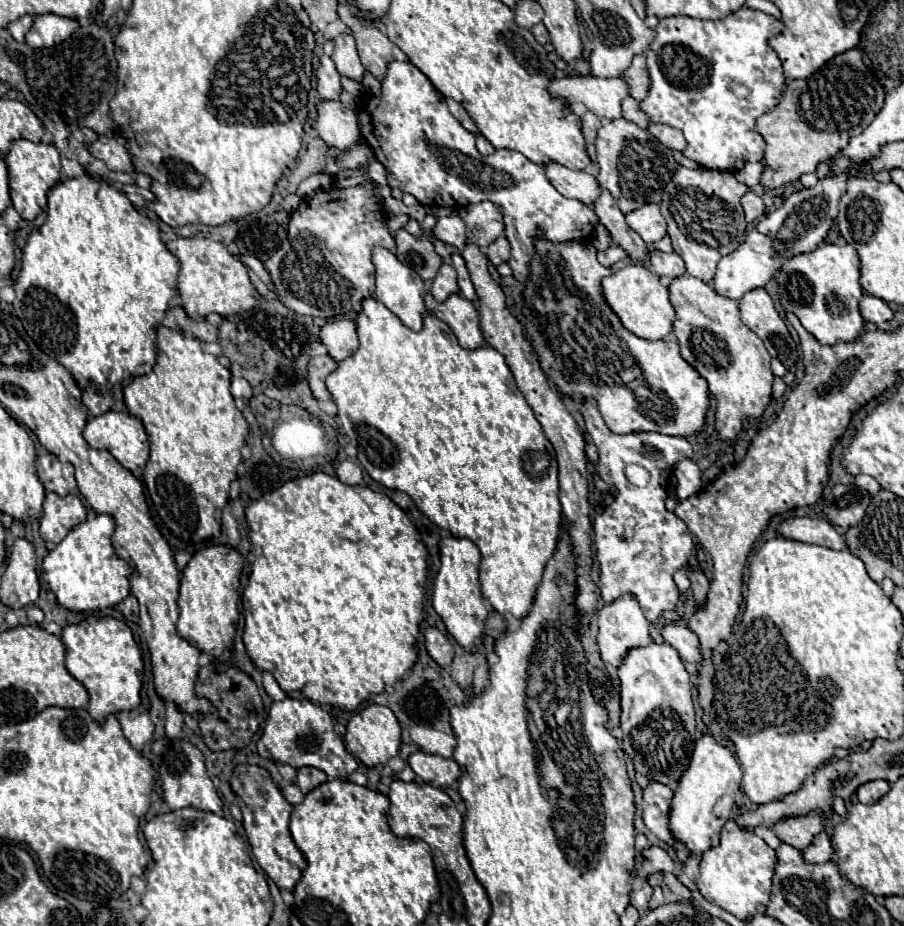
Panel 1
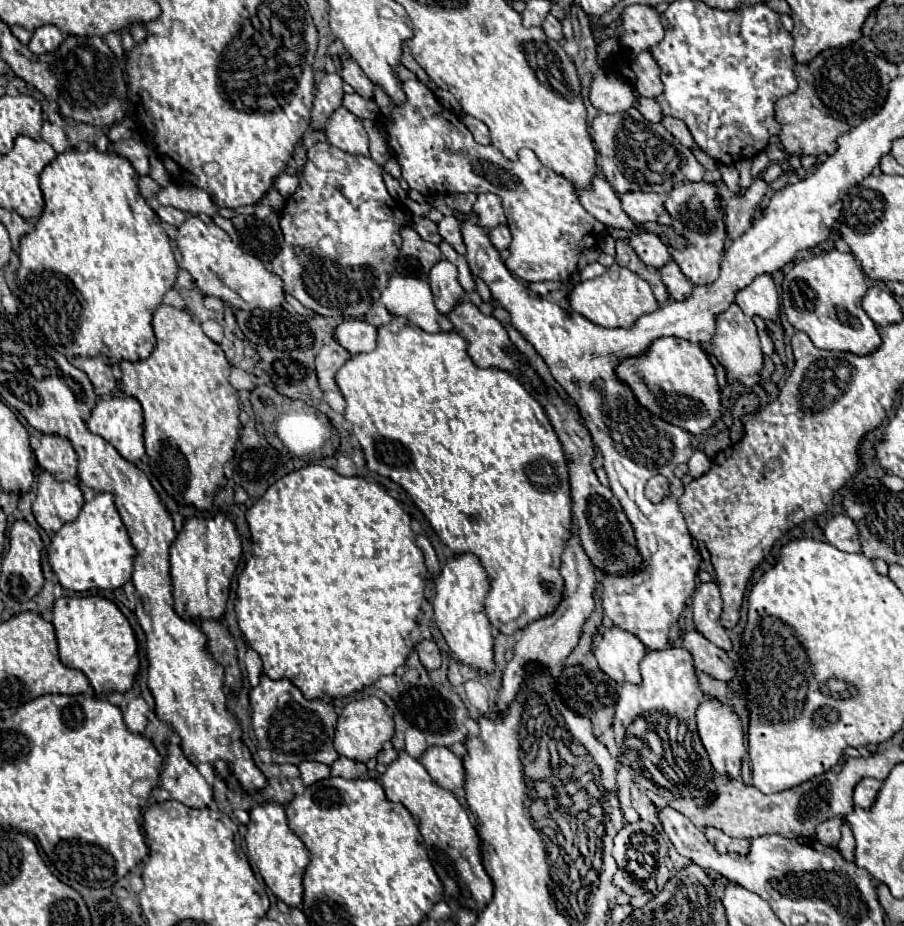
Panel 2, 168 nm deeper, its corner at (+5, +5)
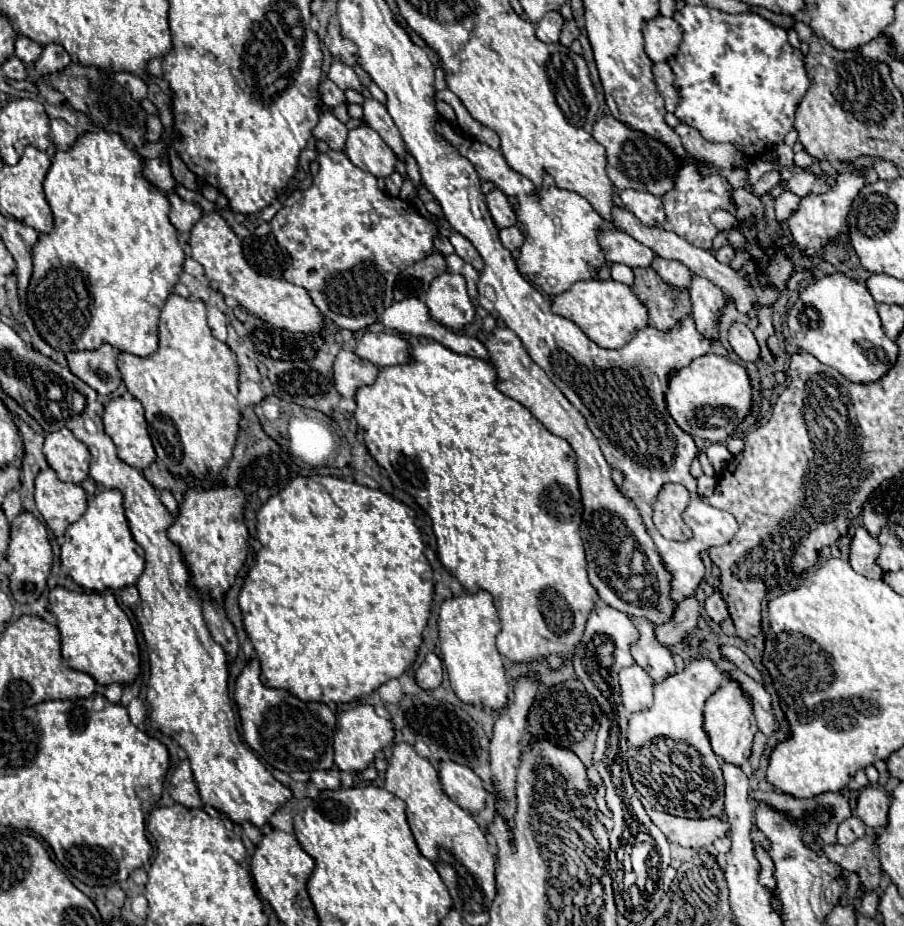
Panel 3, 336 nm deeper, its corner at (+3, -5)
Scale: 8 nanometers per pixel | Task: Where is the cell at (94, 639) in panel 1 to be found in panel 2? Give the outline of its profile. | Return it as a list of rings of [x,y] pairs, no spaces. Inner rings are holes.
[[[100,595],[58,597],[54,601],[52,613],[60,661],[66,667],[84,671],[96,695],[110,691],[126,693],[138,673],[138,651],[134,631],[124,613],[112,601]]]

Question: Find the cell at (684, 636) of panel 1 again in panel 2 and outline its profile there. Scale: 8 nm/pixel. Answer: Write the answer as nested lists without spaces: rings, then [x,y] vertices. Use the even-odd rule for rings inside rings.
[[[690,631],[682,637],[682,641],[684,647],[694,655],[696,669],[726,683],[730,683],[736,677],[736,667],[734,661],[728,657],[728,653],[710,643],[706,637],[702,637],[702,633]]]

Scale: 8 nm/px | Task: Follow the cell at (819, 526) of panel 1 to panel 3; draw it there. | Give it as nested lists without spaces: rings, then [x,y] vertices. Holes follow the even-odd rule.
[[[856,527],[856,533],[850,543],[850,557],[848,557],[852,569],[856,573],[868,575],[872,579],[882,579],[884,571],[874,563],[878,553],[880,553],[878,541],[874,537],[870,537],[864,527]]]

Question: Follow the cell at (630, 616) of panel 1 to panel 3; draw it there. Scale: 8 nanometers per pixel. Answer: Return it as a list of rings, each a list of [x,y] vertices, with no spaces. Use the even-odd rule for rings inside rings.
[[[632,665],[620,671],[618,675],[620,691],[622,691],[622,703],[628,711],[642,711],[652,705],[652,677],[640,667]]]

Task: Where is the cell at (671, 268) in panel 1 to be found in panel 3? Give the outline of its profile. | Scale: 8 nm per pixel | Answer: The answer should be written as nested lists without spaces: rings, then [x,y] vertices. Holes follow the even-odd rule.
[[[610,229],[600,233],[600,245],[604,257],[612,263],[624,263],[628,267],[650,267],[656,253],[650,247],[644,247],[630,235]]]

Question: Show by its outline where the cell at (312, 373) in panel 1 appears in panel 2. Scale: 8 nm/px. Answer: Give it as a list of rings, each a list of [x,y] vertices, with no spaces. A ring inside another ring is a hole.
[[[330,339],[324,343],[324,347],[316,357],[316,373],[318,373],[318,383],[322,391],[338,391],[334,375],[350,357],[352,355],[336,339]]]

